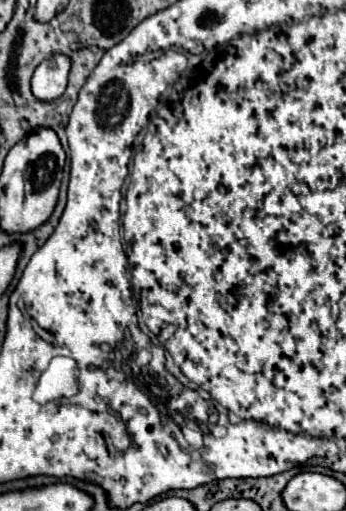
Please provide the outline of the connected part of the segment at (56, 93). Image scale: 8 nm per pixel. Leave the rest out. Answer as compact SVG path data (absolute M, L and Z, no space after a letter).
M53 55L53 59L45 59L33 73L31 93L39 101L55 101L63 95L67 87L67 75L71 69L71 61L65 55Z

